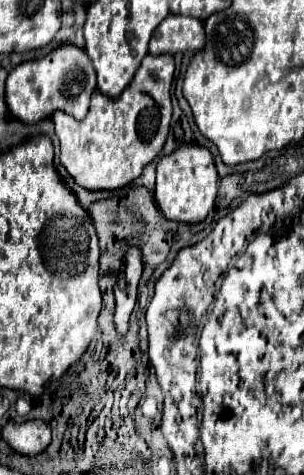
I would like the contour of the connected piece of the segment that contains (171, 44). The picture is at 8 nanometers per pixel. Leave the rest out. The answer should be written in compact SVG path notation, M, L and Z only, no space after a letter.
M169 14L153 32L149 42L149 54L175 54L175 52L199 52L205 48L203 22L191 16Z

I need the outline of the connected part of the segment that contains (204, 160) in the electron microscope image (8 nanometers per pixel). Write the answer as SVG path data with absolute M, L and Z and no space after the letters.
M187 144L167 156L161 156L157 162L155 200L167 220L189 222L189 224L203 222L215 204L217 186L219 186L219 174L213 156L207 148Z

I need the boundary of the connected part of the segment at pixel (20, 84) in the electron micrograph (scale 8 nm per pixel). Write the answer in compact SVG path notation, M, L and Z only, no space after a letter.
M65 44L51 50L47 56L31 62L19 64L7 78L5 102L9 112L25 122L35 124L39 120L51 118L55 110L63 110L77 120L83 120L89 110L89 100L95 90L95 70L83 48Z

